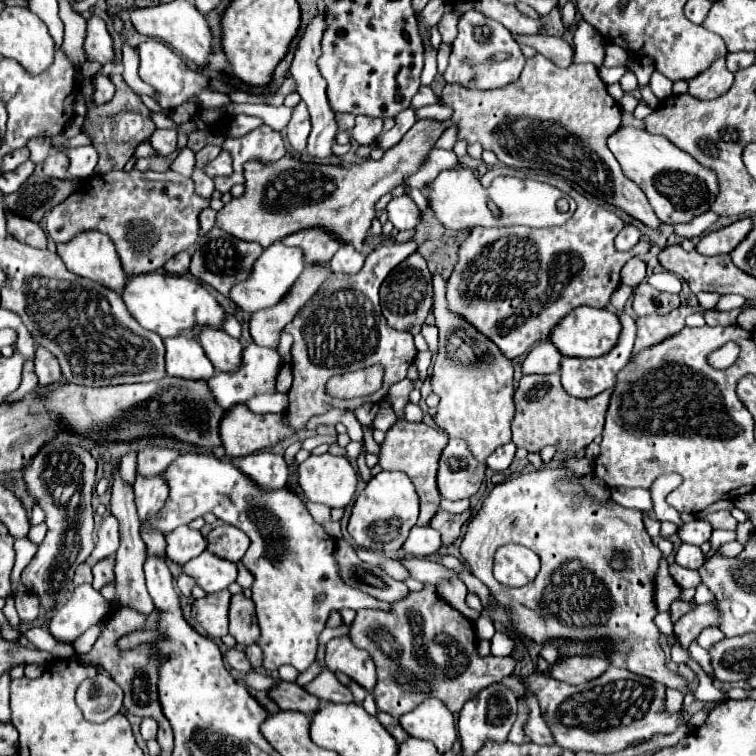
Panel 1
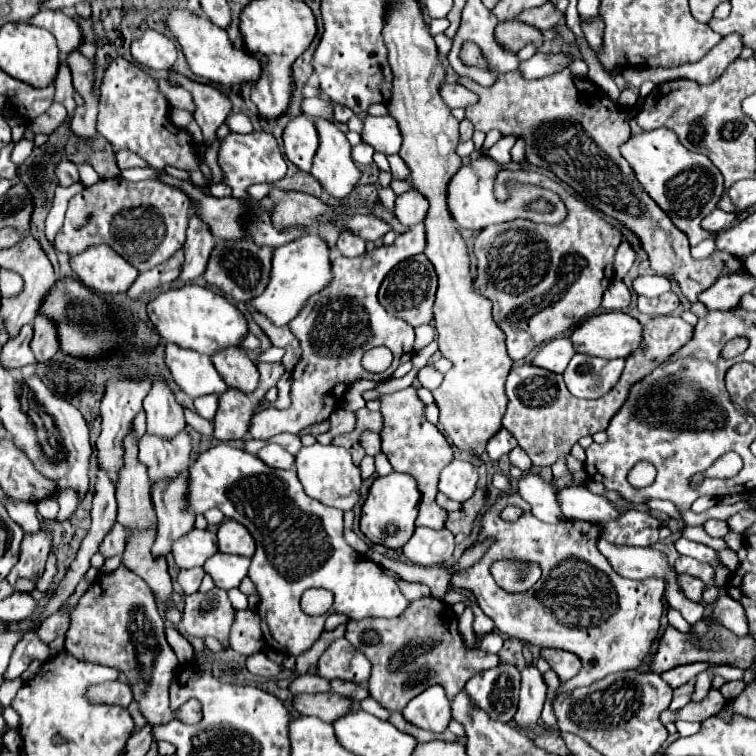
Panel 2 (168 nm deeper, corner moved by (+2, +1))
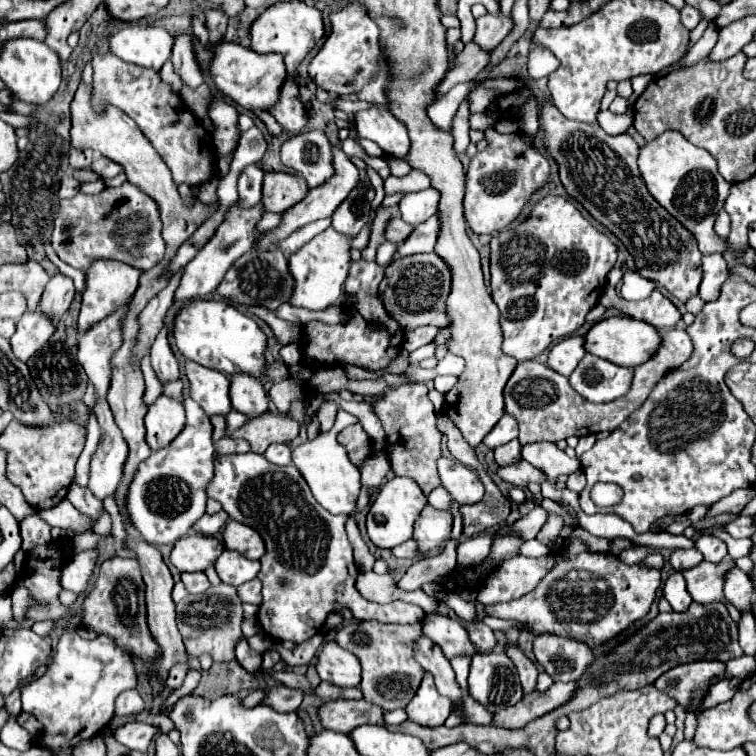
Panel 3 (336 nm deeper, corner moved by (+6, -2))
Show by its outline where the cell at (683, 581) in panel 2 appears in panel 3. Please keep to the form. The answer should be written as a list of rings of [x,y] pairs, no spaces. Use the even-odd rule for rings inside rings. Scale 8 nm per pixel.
[[[725,559],[723,563],[701,561],[697,567],[687,569],[683,575],[687,579],[687,591],[697,603],[713,603],[723,599],[725,575],[735,567],[733,559]]]

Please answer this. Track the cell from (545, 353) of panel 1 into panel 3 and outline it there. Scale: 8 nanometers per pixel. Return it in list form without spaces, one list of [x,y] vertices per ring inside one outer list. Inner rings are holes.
[[[571,335],[561,339],[557,345],[553,345],[549,353],[549,367],[553,367],[557,373],[567,377],[585,355],[587,355],[585,337]]]

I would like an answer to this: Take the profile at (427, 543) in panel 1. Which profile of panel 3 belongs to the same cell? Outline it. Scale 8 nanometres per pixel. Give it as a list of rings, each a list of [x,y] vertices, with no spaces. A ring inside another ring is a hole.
[[[412,538],[409,541],[391,549],[396,558],[413,559],[418,555],[417,542]]]

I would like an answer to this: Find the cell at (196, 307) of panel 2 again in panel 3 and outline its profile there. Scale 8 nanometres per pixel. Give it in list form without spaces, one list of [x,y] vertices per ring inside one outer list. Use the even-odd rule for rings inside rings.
[[[193,301],[183,307],[175,319],[175,341],[187,359],[227,375],[247,373],[251,377],[261,377],[267,371],[267,335],[251,317],[239,313],[225,301]]]

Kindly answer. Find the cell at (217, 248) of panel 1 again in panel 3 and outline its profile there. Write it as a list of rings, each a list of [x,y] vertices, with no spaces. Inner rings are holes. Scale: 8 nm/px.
[[[281,249],[245,253],[227,271],[225,279],[217,287],[217,293],[227,297],[233,303],[241,303],[241,305],[247,305],[247,307],[249,305],[261,305],[261,307],[275,311],[279,305],[287,303],[293,295],[293,275],[289,273],[287,257],[283,255]]]

